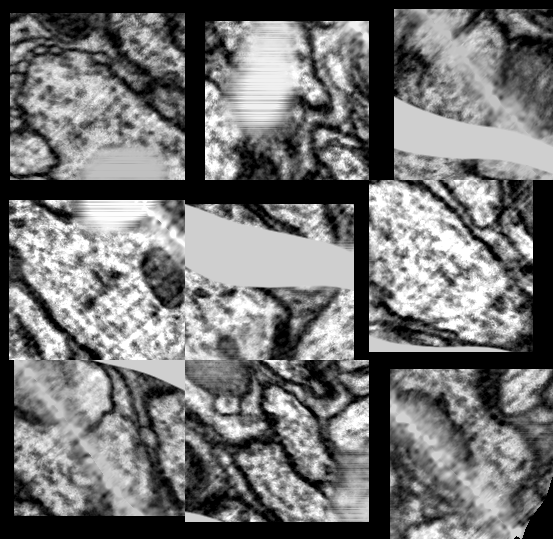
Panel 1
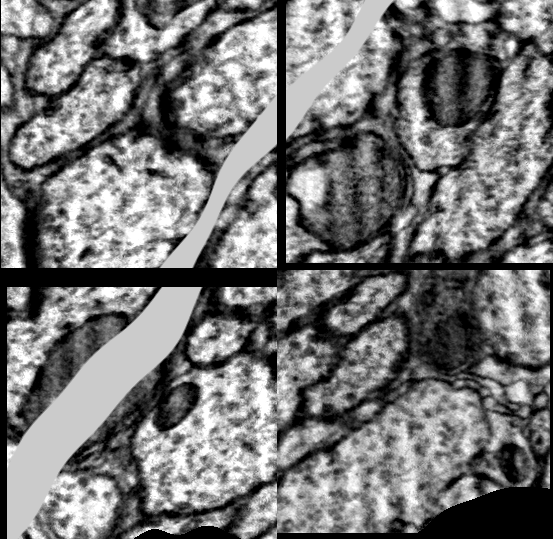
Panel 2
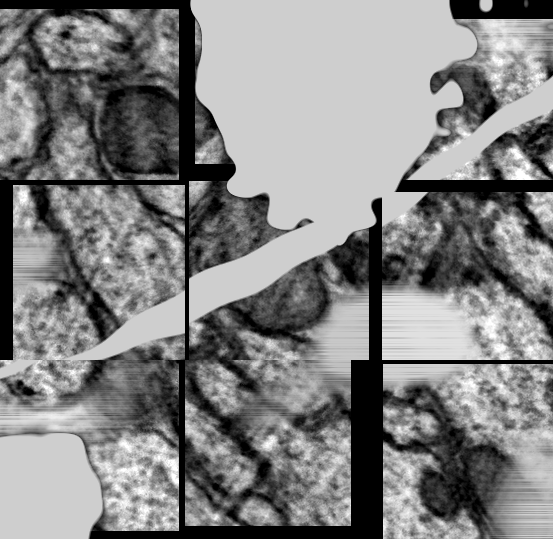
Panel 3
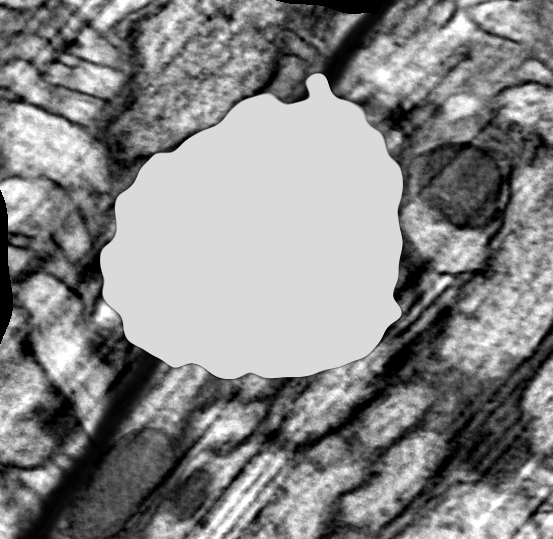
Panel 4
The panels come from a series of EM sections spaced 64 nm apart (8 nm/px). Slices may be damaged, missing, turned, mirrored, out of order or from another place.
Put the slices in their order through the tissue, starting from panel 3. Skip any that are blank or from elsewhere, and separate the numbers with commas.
3, 4, 2, 1

